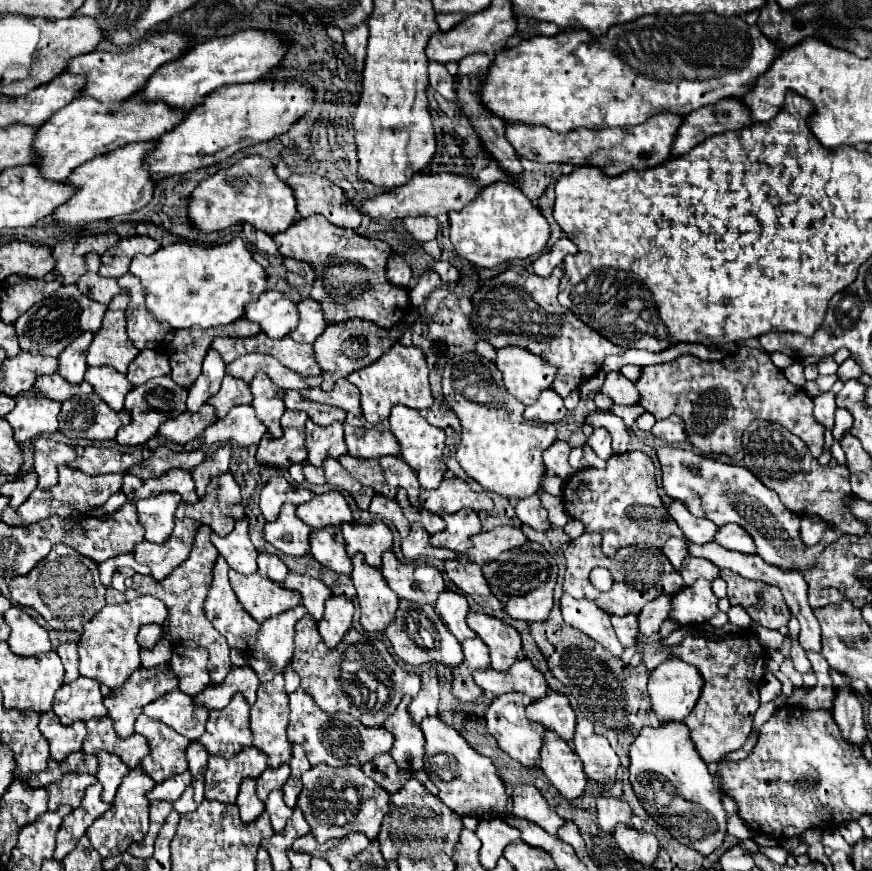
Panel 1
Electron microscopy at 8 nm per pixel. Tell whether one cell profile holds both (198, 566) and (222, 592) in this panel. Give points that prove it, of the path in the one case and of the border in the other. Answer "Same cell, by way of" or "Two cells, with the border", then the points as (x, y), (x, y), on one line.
Two cells, with the border (219, 556), (214, 565), (212, 586), (209, 588), (206, 601), (204, 601), (204, 613), (208, 621), (213, 625), (213, 628), (220, 632)

